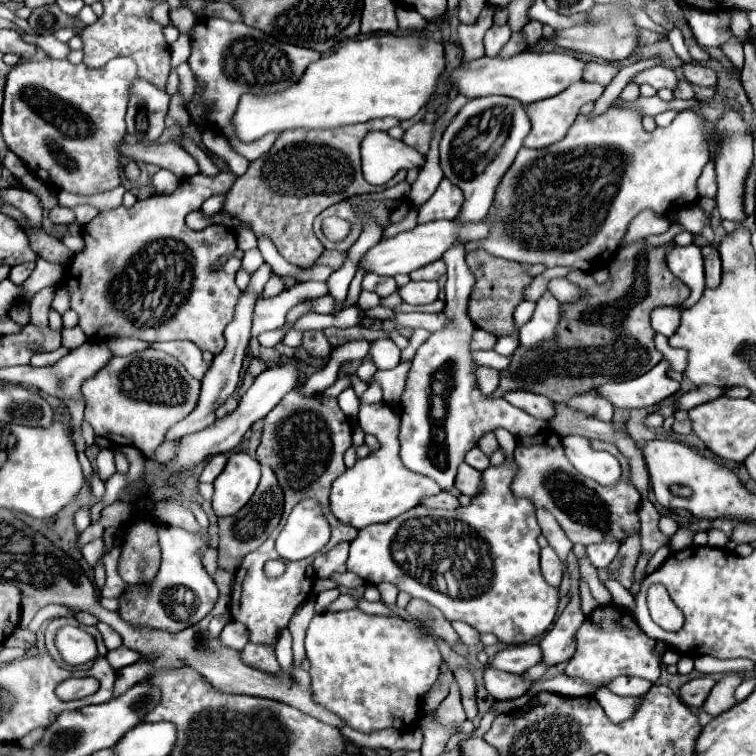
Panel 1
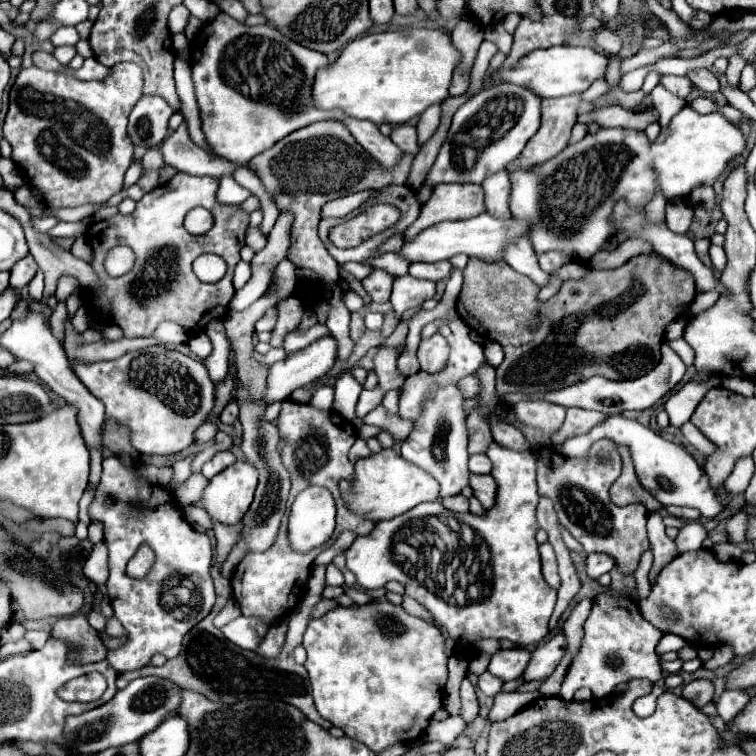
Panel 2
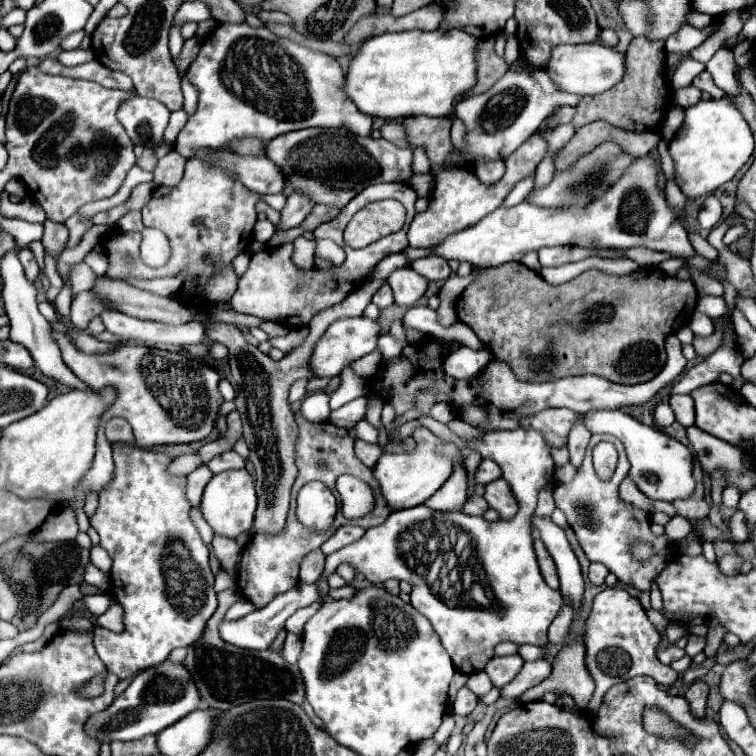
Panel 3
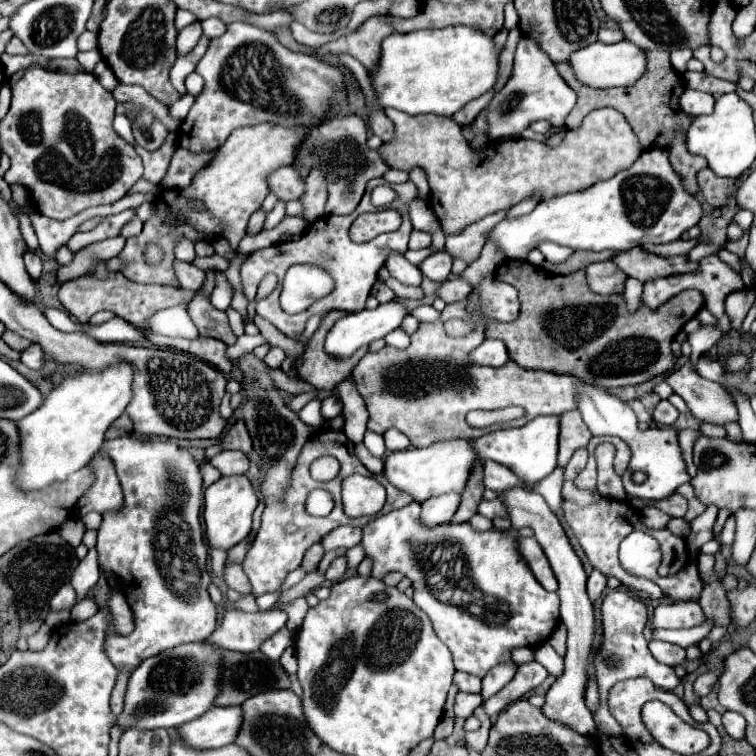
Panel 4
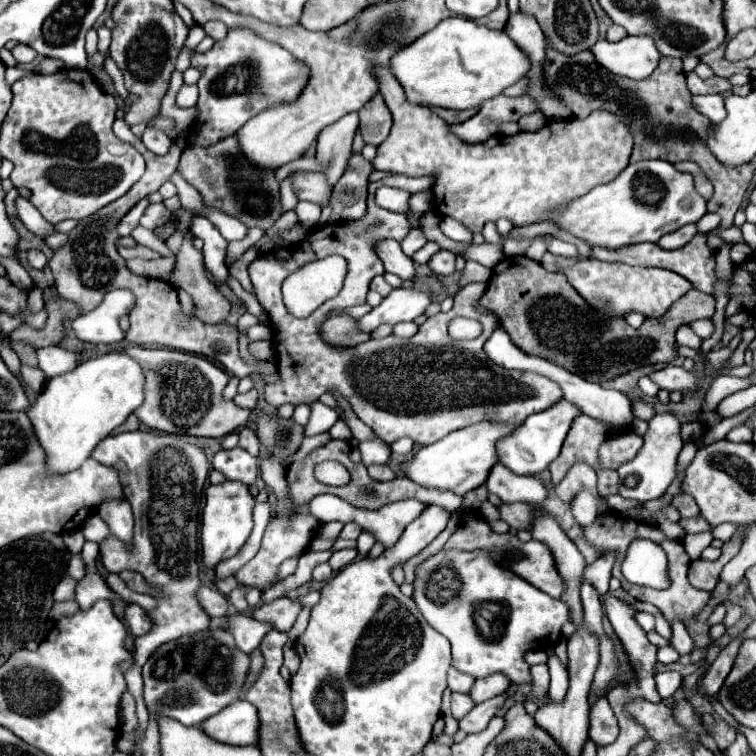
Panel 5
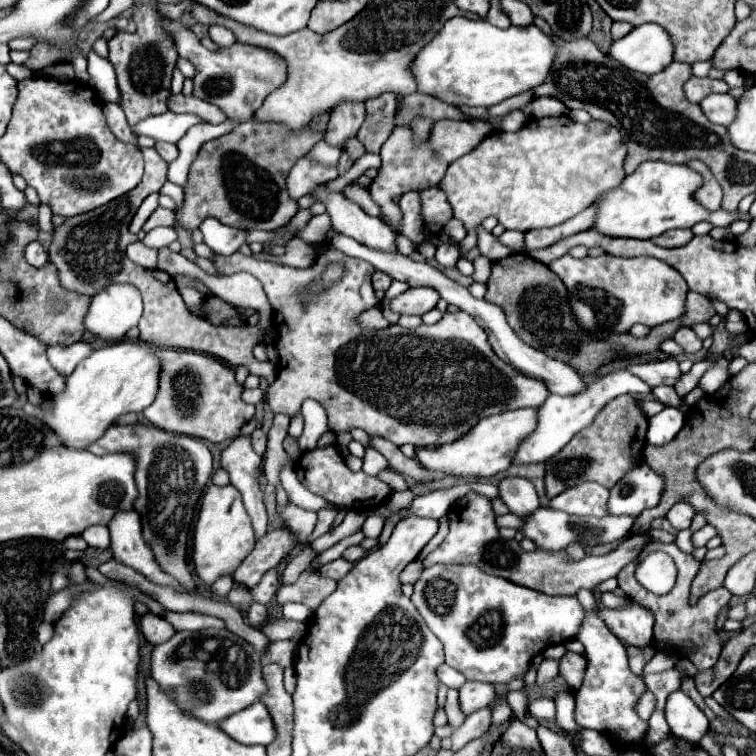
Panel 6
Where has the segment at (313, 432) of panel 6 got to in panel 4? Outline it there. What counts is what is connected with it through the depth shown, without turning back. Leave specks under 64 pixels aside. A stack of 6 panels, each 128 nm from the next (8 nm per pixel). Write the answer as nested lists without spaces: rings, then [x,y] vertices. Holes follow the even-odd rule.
[[[330,396],[330,398],[322,400],[322,416],[326,420],[332,420],[332,418],[340,416],[340,412],[342,412],[342,402],[336,396]]]

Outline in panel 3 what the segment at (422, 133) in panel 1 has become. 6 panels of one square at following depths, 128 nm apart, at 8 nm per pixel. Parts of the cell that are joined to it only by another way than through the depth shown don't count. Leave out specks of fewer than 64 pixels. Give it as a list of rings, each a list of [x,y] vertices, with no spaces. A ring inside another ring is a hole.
[[[390,120],[386,122],[382,128],[382,138],[386,138],[388,142],[396,144],[398,148],[406,148],[408,146],[408,140],[406,140],[406,132],[404,132],[404,124],[400,120]]]

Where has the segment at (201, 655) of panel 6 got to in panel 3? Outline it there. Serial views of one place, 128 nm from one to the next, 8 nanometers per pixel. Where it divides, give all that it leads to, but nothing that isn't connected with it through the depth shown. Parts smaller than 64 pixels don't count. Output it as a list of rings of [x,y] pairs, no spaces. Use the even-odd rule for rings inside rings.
[[[170,660],[148,668],[140,672],[130,686],[104,710],[98,714],[92,714],[86,724],[86,732],[90,738],[104,742],[114,740],[140,740],[148,734],[158,734],[166,726],[174,724],[176,720],[184,718],[188,712],[196,710],[200,706],[200,694],[190,678],[190,674],[184,670],[182,664],[174,664]]]

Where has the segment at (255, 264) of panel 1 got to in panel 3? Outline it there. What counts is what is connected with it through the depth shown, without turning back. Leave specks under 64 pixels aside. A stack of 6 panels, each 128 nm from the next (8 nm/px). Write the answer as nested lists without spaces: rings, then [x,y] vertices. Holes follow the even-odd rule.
[[[262,220],[262,222],[256,222],[254,226],[254,238],[260,242],[260,244],[266,244],[274,234],[274,224],[270,220]]]

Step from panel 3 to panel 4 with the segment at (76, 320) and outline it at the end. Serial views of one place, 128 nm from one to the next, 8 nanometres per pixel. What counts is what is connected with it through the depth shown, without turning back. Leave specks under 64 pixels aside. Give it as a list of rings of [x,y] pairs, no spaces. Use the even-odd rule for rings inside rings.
[[[104,262],[96,264],[94,272],[82,276],[82,278],[76,278],[76,280],[70,280],[68,284],[60,286],[60,292],[58,292],[58,298],[62,302],[62,306],[78,318],[80,324],[86,324],[90,320],[92,314],[100,312],[100,310],[110,310],[114,312],[116,316],[136,324],[136,326],[144,326],[146,318],[152,316],[154,312],[158,310],[164,310],[164,308],[170,308],[170,306],[178,306],[178,304],[184,304],[188,302],[190,298],[194,296],[192,290],[182,290],[182,288],[172,288],[172,286],[150,286],[150,284],[136,284],[136,282],[130,282],[128,278],[124,278],[120,272],[118,274],[110,274],[106,268],[104,268]]]

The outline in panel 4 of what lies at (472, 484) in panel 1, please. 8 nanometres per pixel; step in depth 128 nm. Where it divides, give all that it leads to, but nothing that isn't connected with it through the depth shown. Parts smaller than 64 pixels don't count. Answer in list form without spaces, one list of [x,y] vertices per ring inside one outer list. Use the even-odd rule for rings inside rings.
[[[510,488],[508,492],[498,494],[500,502],[506,504],[508,510],[508,518],[512,522],[514,530],[520,530],[524,526],[534,530],[536,540],[540,542],[542,550],[546,552],[550,566],[558,578],[558,596],[560,596],[560,618],[568,628],[568,652],[564,656],[566,668],[564,674],[552,684],[552,688],[546,694],[546,704],[542,706],[542,712],[548,718],[554,718],[570,728],[574,728],[580,734],[586,736],[594,736],[596,734],[596,724],[592,720],[592,712],[586,708],[584,704],[584,686],[586,686],[586,664],[588,664],[588,654],[590,654],[590,646],[592,646],[592,636],[594,636],[594,612],[592,612],[592,602],[588,600],[586,594],[586,572],[582,568],[580,558],[574,554],[564,528],[560,526],[560,520],[550,512],[548,504],[544,502],[544,498],[536,492],[524,490],[524,488]]]

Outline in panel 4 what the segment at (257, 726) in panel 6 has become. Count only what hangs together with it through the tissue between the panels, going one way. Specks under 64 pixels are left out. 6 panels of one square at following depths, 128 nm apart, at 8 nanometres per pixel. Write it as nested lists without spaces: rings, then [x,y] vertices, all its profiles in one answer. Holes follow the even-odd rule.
[[[212,706],[204,716],[198,716],[196,720],[182,724],[180,730],[176,728],[174,734],[180,736],[184,746],[192,750],[210,750],[210,748],[222,748],[234,742],[236,732],[240,730],[240,706],[232,708],[218,708]]]

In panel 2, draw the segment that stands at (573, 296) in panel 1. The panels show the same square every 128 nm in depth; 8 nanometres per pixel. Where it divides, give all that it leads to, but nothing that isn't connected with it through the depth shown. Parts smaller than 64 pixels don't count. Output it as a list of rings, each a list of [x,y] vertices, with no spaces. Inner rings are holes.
[[[496,172],[488,176],[482,184],[484,196],[486,196],[486,210],[492,216],[510,216],[508,210],[508,196],[510,196],[510,180],[508,172]],[[514,240],[512,244],[508,244],[508,248],[504,248],[504,260],[520,274],[528,276],[532,282],[536,282],[540,288],[550,284],[550,274],[542,272],[538,266],[538,256],[532,250],[530,242],[524,240]]]

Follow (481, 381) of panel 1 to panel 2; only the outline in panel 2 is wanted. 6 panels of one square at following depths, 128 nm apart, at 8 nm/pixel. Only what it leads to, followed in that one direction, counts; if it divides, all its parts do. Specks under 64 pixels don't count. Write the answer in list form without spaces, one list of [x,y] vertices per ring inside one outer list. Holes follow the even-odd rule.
[[[468,374],[458,384],[460,384],[460,390],[462,390],[462,394],[466,398],[476,398],[480,394],[480,390],[482,390],[482,384],[480,384],[478,374]]]

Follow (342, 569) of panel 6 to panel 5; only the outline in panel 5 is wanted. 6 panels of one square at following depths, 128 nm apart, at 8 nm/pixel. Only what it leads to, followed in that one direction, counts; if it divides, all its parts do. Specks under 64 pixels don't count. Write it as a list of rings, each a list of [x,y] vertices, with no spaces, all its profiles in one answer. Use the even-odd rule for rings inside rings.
[[[324,562],[324,564],[318,564],[316,568],[314,568],[314,574],[312,574],[312,582],[314,584],[322,584],[322,582],[326,582],[326,580],[330,580],[332,578],[332,568]]]

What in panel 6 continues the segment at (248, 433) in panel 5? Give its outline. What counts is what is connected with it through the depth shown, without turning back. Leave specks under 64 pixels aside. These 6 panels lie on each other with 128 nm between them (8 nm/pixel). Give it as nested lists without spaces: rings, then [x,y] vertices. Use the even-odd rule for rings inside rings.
[[[256,428],[250,438],[252,438],[252,448],[254,448],[254,452],[262,456],[262,454],[266,452],[266,434],[264,434],[260,428]]]

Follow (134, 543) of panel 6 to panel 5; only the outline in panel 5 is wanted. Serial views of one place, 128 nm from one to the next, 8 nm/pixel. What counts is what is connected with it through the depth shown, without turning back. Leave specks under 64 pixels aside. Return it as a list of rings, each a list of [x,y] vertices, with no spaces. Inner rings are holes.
[[[104,500],[98,508],[98,516],[110,526],[112,534],[120,538],[122,542],[128,542],[132,538],[132,508],[126,500]]]

